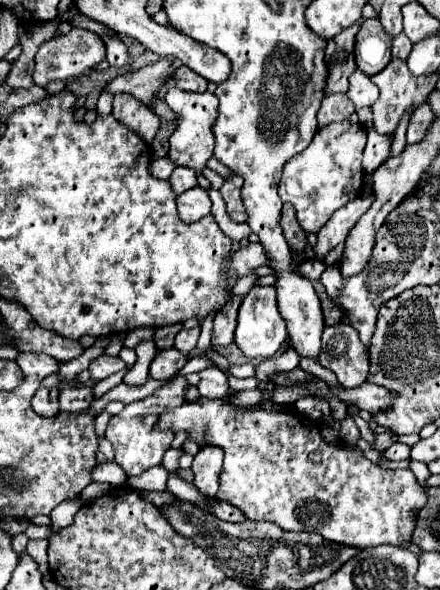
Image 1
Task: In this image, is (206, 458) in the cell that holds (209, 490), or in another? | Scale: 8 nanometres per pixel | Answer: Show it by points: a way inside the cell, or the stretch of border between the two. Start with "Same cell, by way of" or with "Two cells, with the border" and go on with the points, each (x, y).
Same cell, by way of (207, 474)

